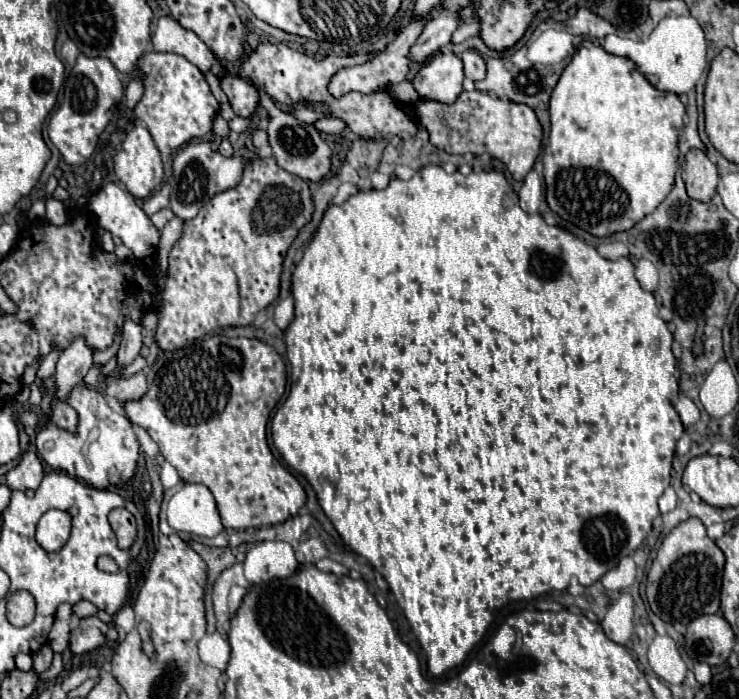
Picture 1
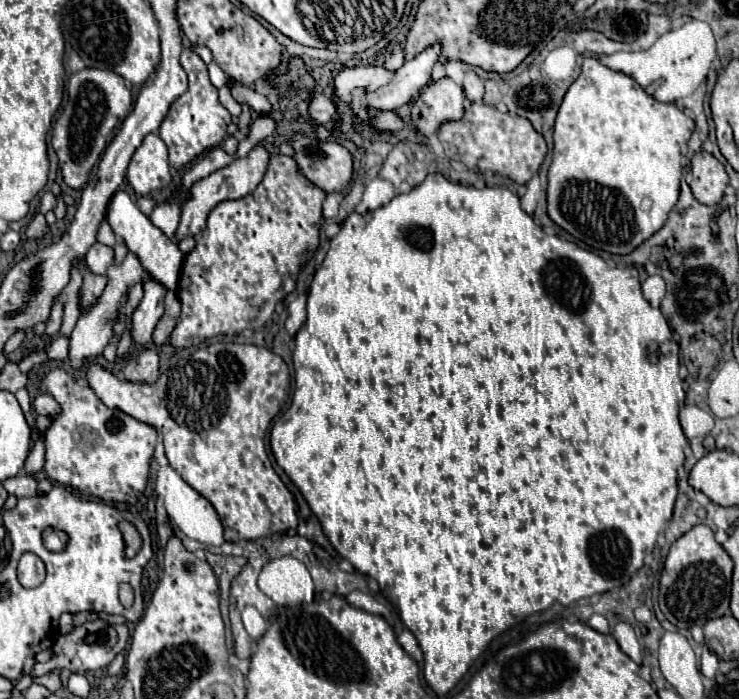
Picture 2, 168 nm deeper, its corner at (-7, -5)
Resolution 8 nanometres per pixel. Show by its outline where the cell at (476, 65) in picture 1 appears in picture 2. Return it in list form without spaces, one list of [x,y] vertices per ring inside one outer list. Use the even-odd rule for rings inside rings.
[[[467,70],[467,72],[465,72],[463,90],[465,90],[465,96],[467,96],[469,100],[481,100],[483,94],[485,94],[485,84],[483,84],[483,80],[481,80],[473,70]]]

